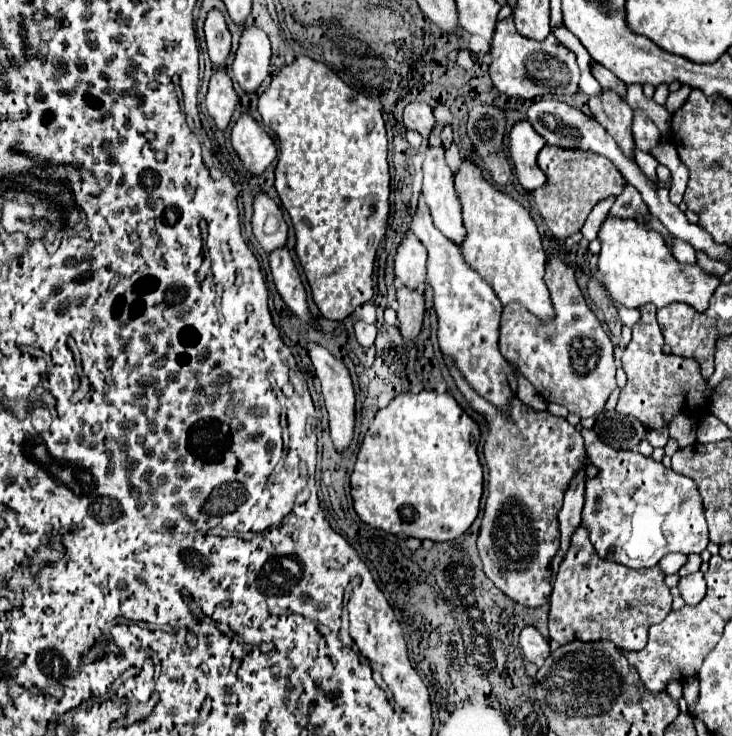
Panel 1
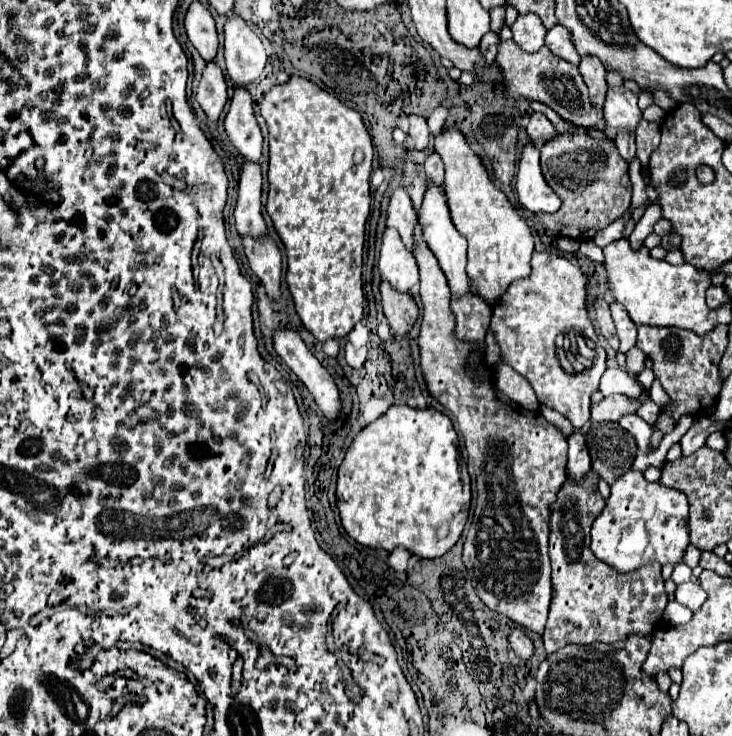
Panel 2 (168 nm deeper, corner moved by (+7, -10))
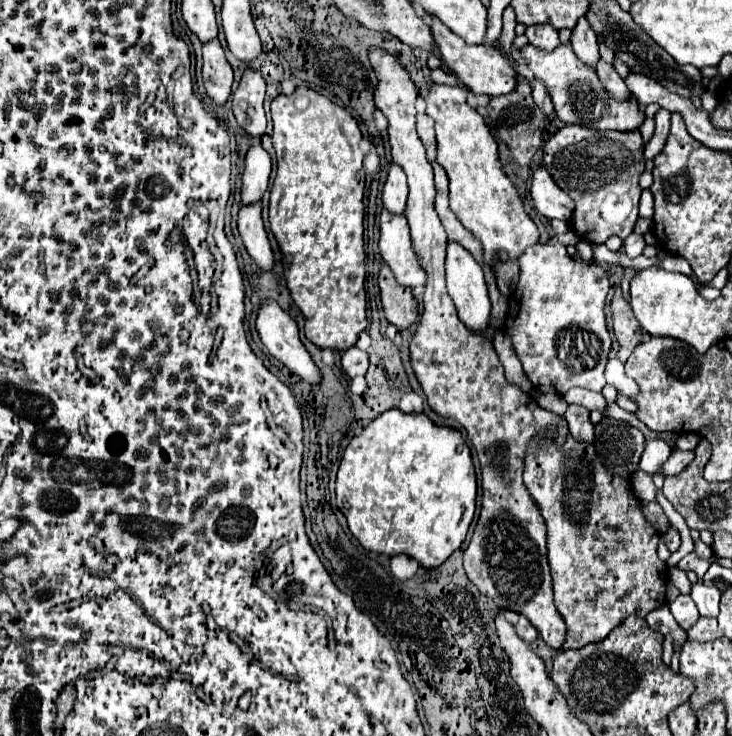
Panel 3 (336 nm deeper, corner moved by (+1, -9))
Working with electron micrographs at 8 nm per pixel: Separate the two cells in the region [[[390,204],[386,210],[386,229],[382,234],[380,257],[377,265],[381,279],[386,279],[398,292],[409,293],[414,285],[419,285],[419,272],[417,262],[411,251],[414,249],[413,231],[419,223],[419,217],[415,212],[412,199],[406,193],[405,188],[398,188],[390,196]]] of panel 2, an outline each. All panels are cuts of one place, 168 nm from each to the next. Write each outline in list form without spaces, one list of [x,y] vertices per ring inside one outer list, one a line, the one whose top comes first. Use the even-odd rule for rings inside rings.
[[[398,188],[390,196],[389,203],[386,210],[386,227],[398,230],[406,249],[413,251],[413,231],[419,223],[419,217],[415,212],[412,199],[405,188]]]
[[[387,227],[384,230],[381,245],[379,249],[380,257],[377,261],[377,268],[380,271],[379,276],[381,276],[381,279],[386,279],[398,292],[409,293],[412,286],[419,285],[419,272],[414,255],[406,249],[402,237],[395,228]]]

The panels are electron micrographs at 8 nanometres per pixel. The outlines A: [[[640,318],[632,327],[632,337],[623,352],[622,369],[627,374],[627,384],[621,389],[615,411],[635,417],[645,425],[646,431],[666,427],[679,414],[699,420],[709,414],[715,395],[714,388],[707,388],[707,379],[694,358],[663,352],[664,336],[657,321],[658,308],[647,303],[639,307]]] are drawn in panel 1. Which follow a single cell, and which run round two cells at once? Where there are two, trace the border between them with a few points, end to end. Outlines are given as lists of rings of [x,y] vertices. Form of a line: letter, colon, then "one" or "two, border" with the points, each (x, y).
A: one

